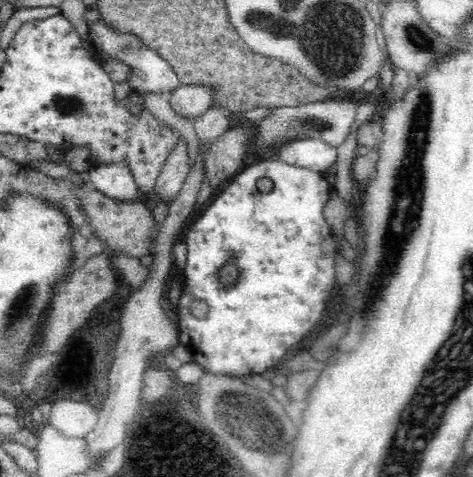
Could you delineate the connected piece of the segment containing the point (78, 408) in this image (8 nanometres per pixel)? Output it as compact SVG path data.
M59 398L52 401L48 424L69 438L83 439L98 424L99 411L84 401Z

